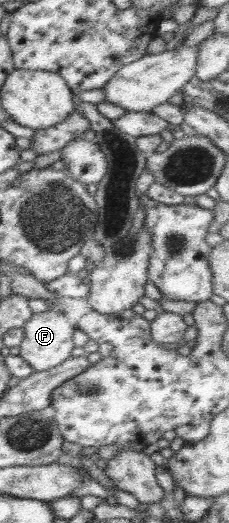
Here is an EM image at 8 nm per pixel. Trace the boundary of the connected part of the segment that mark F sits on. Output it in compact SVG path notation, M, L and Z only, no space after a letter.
M48 309L41 313L32 313L28 323L24 325L24 339L20 344L19 356L35 371L46 371L60 363L64 363L74 349L72 334L76 326L71 324L64 313L56 313Z

